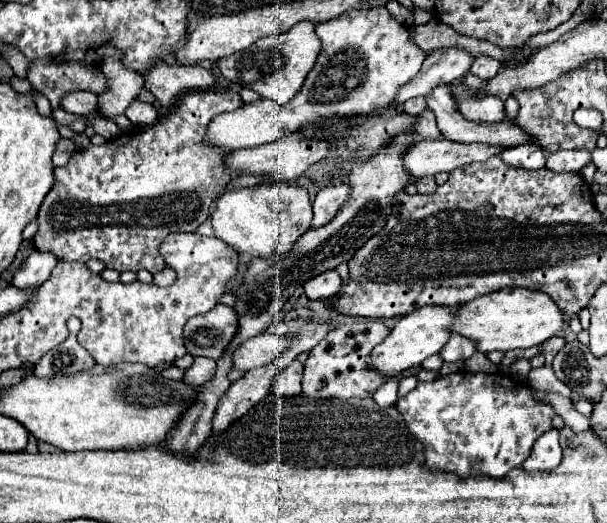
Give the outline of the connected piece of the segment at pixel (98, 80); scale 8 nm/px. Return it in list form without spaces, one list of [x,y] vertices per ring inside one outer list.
[[[53,59],[29,61],[27,81],[49,99],[52,110],[59,107],[59,101],[69,91],[85,89],[99,95],[105,91],[107,85],[105,75],[101,73],[99,67],[89,67],[87,63],[73,61],[63,63]]]

